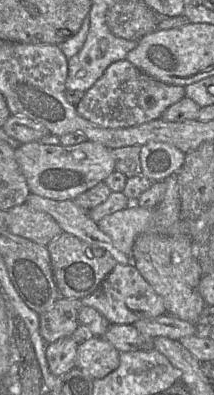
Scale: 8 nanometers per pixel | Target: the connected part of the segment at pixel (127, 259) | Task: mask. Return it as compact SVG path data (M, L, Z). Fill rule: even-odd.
M30 193L26 203L33 209L53 217L62 232L105 249L119 264L132 263L131 257L113 245L111 238L91 219L88 211L78 207L73 200L58 201Z

